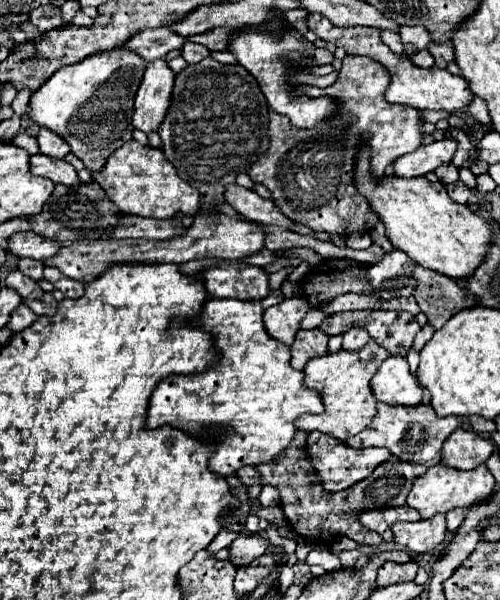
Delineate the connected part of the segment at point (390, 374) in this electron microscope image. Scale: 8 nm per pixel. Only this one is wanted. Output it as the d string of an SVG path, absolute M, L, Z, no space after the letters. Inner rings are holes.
M389 356L373 376L371 388L383 404L415 406L423 400L423 388L411 374L405 356Z

